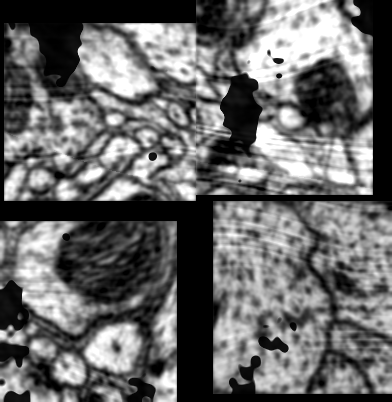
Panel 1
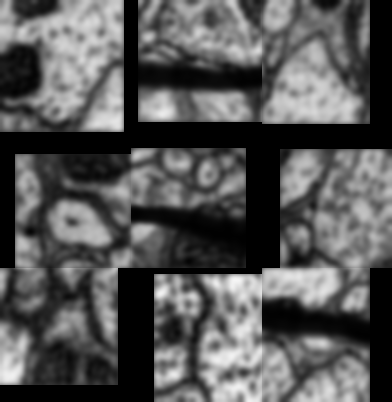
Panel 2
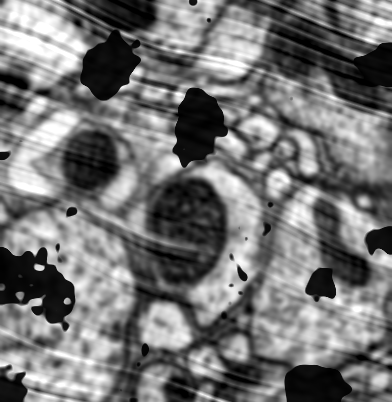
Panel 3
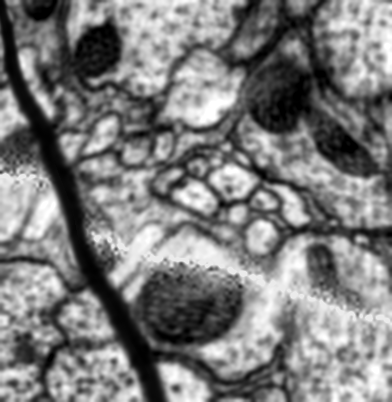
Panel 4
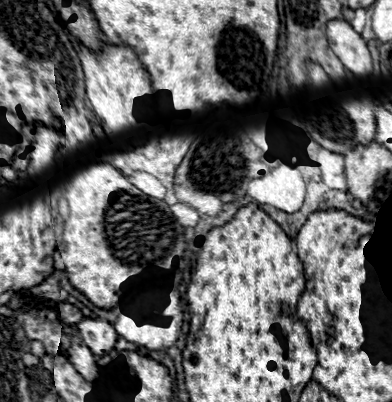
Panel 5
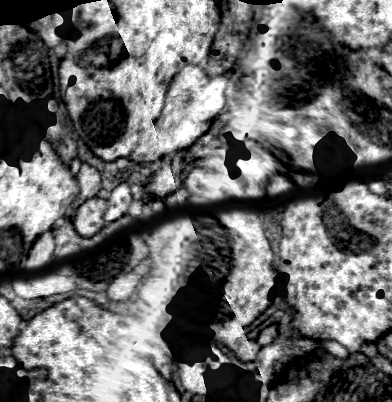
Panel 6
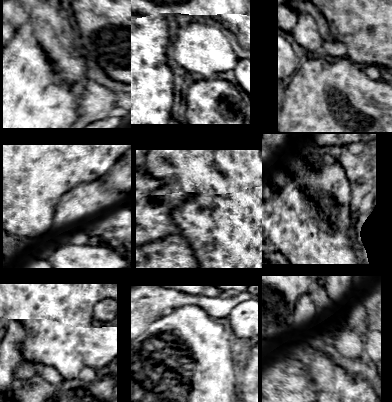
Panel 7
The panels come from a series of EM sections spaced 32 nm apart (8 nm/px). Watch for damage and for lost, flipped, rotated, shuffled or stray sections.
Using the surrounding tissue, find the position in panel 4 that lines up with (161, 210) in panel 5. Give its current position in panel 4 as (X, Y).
(157, 276)

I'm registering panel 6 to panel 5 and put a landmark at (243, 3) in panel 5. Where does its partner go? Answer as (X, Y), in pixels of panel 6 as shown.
(99, 75)

